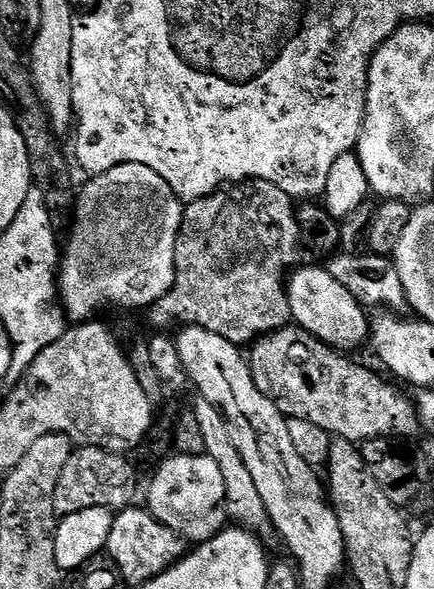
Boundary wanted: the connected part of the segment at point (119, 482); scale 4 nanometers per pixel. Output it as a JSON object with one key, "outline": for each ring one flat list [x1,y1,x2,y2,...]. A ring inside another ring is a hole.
{"outline":[[93,445,73,448,70,463,66,463,54,495,57,518,69,517,90,507,106,507,113,511,129,508,136,497,136,469,126,458,124,453,113,453]]}

